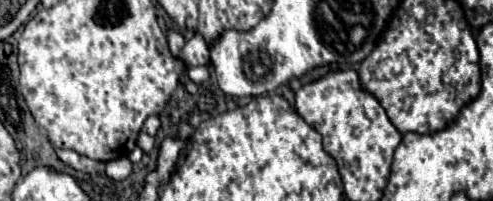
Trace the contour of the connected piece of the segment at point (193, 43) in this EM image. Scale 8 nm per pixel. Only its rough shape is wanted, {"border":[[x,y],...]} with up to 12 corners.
{"border":[[195,32],[181,50],[187,66],[207,64],[209,44]]}

